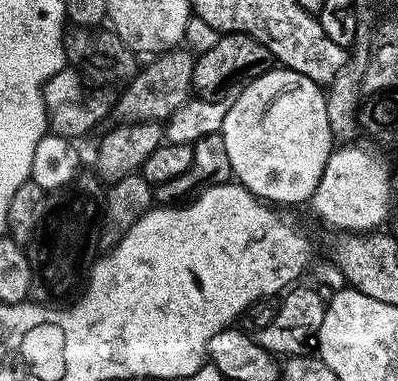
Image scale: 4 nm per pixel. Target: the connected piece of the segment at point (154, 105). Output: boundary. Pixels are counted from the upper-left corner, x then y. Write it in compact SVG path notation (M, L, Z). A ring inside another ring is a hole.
M179 47L171 49L169 53L164 53L153 58L151 65L143 64L134 77L129 79L126 90L118 97L114 109L112 105L112 117L120 125L145 125L147 123L162 123L170 117L176 107L180 107L184 102L189 101L192 96L194 84L192 83L192 67L194 66L195 55L185 48Z

